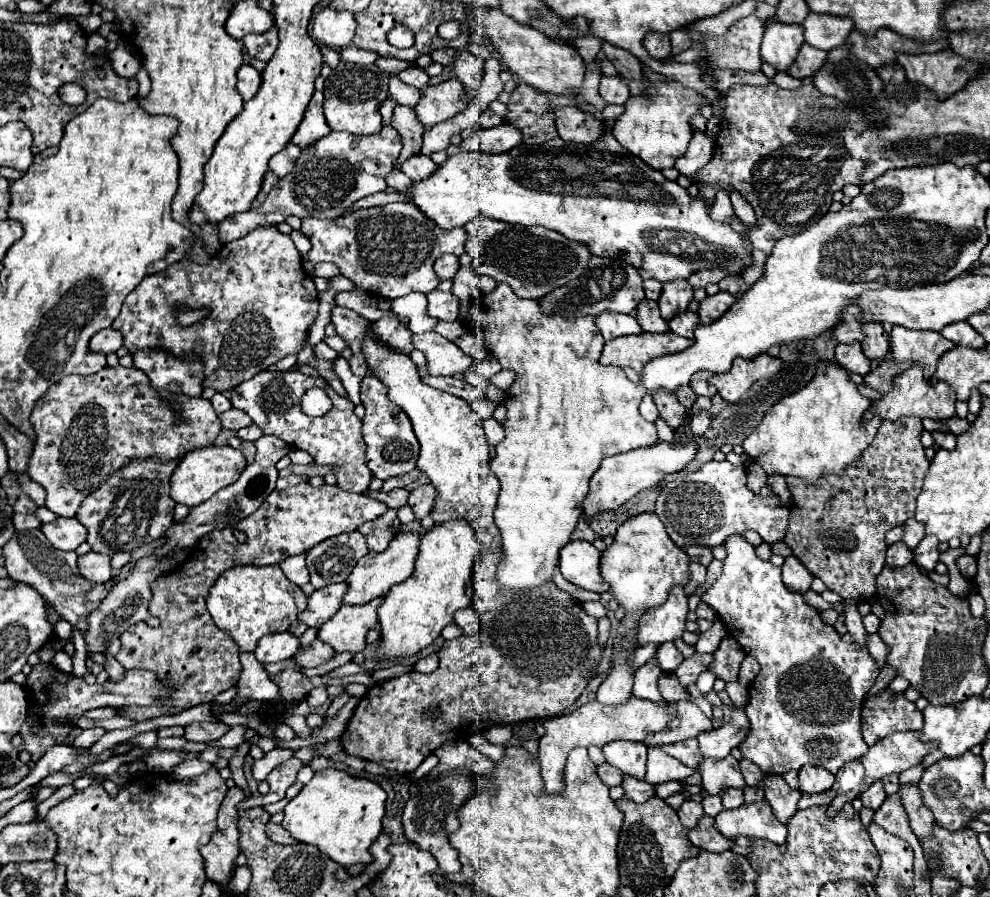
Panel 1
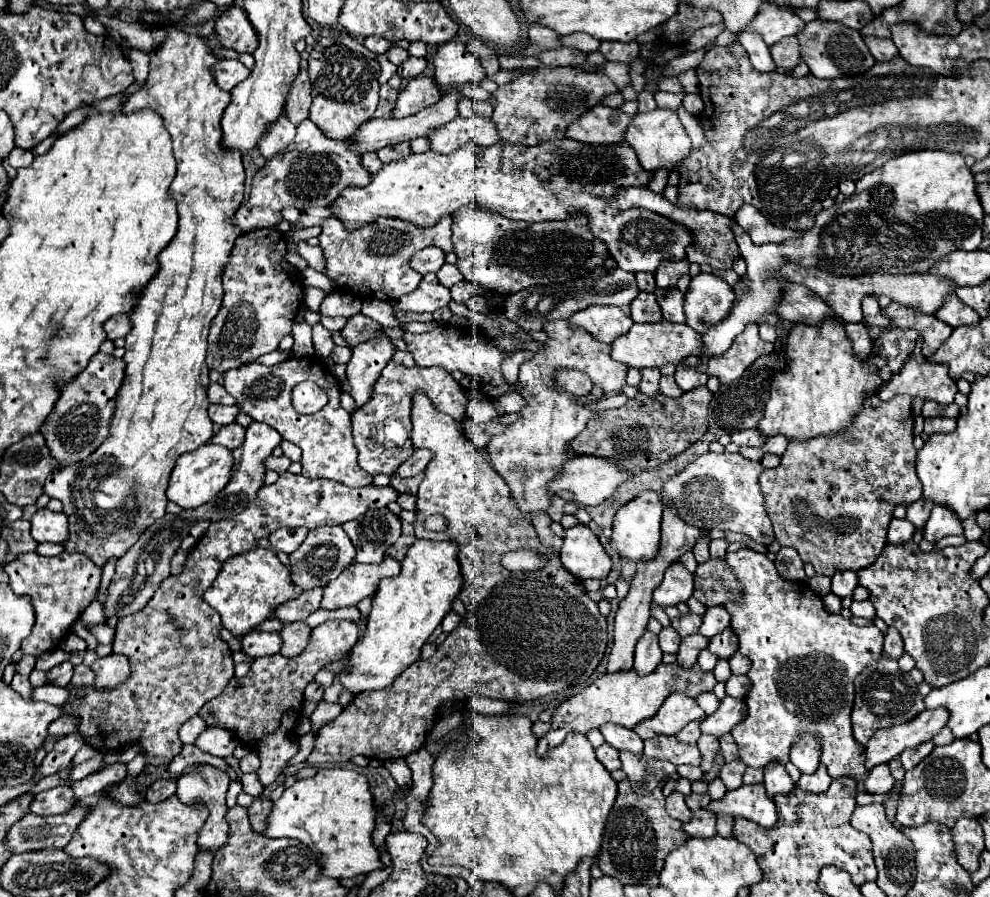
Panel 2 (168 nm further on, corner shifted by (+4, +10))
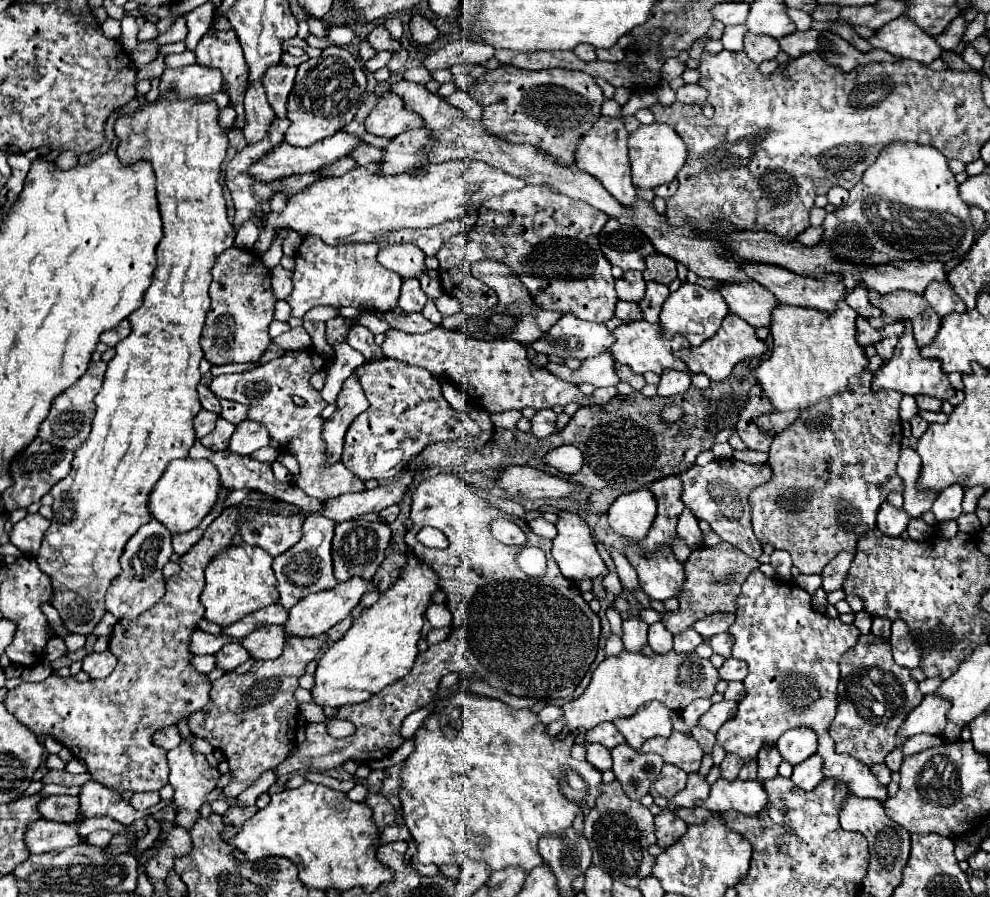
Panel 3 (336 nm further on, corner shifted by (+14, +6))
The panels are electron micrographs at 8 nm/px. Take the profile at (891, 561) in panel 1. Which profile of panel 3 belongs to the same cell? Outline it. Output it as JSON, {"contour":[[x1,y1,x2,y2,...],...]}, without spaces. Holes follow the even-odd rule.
{"contour":[[882,503,880,511,878,511,878,529,882,529,882,533,886,533,888,537,900,537,906,531,910,517,904,513,904,509,896,509,888,503]]}

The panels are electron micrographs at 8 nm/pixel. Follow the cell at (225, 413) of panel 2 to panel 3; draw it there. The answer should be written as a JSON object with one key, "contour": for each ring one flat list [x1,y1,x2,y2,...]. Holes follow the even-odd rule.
{"contour":[[200,409,200,413,198,413,198,415,196,415,196,419,194,419,196,437,198,437,198,439,206,437,206,435,214,429,214,421,216,421,216,419,218,419,218,415,216,415,216,413,206,411,206,409]]}

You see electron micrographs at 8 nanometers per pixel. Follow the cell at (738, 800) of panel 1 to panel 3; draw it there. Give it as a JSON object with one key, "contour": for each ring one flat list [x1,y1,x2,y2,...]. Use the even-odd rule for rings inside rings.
{"contour":[[726,755,724,761,720,763,720,771,722,771,722,779,726,781,734,781,738,777,738,771,742,767,742,759,736,757,736,755]]}

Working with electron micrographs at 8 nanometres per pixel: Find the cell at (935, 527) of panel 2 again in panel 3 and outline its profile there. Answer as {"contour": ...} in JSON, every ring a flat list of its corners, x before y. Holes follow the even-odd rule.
{"contour":[[950,485,948,489,940,491,934,505,932,505,932,513,934,513,934,521,936,523,944,523,944,521,956,521,962,513,962,497,964,491,960,485]]}

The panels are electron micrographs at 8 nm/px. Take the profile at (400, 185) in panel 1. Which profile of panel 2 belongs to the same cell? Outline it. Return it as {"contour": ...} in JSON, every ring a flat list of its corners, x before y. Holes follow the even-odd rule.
{"contour":[[364,153,364,155,362,155,362,167,364,167,366,171,374,173,374,171,380,169,380,165,382,165,382,161,376,157,376,153]]}

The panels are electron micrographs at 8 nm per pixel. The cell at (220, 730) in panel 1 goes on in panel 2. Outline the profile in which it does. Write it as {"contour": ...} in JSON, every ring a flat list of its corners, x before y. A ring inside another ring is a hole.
{"contour":[[192,717,192,721,188,721,182,729,180,729,180,741,184,743,194,743,194,739,206,729,204,721,200,721,200,717]]}

